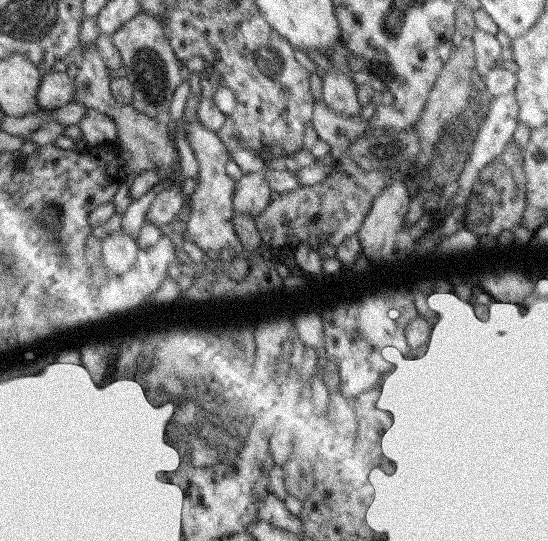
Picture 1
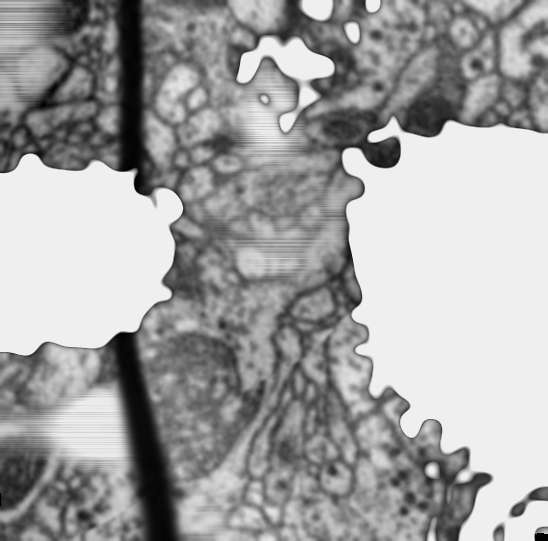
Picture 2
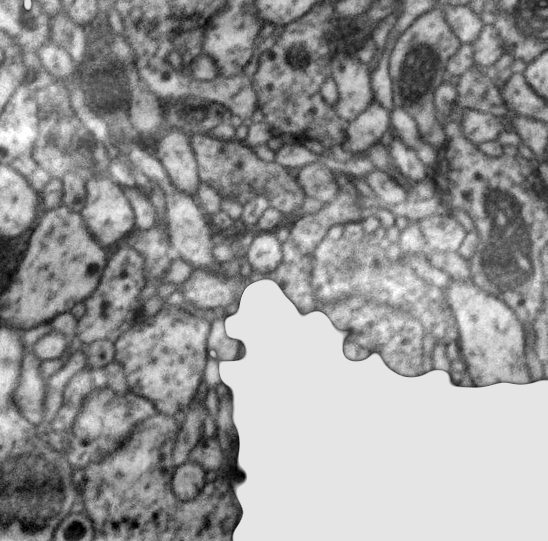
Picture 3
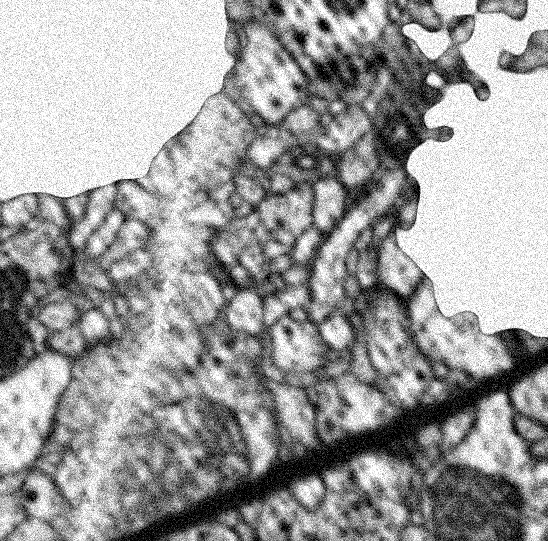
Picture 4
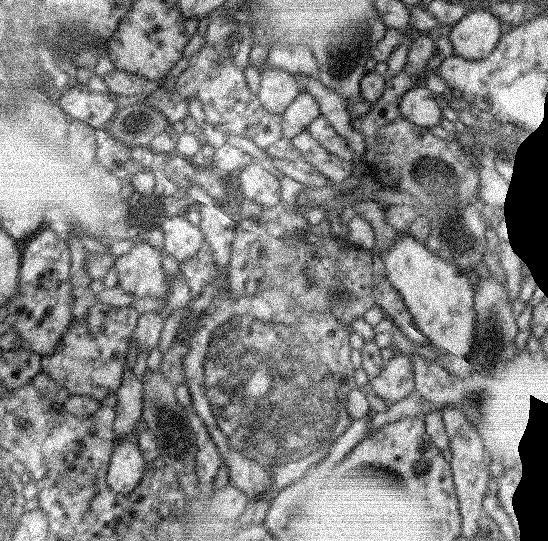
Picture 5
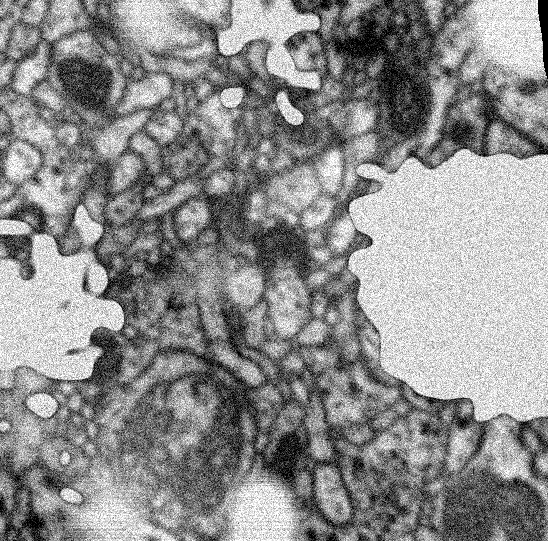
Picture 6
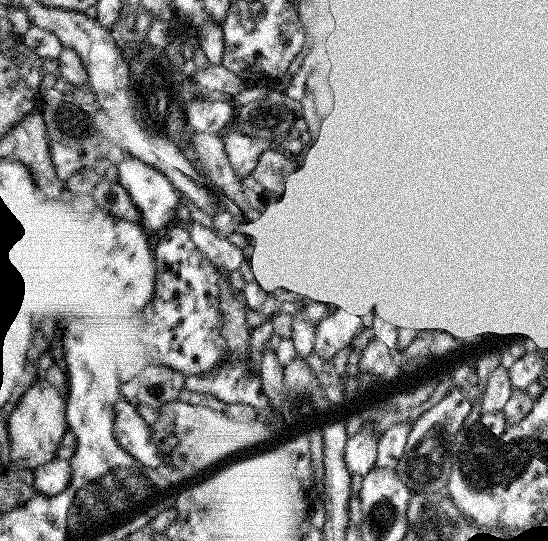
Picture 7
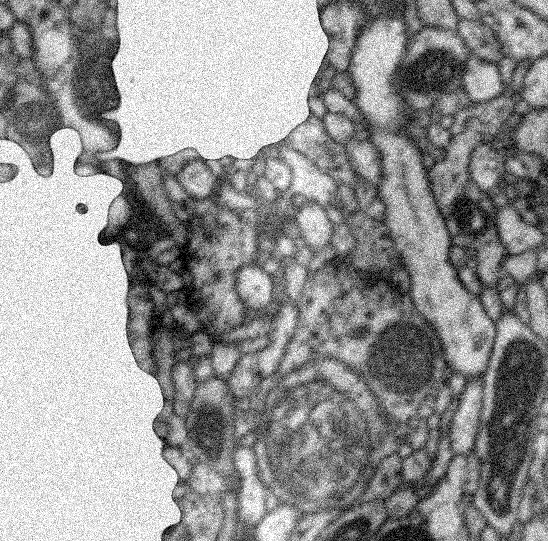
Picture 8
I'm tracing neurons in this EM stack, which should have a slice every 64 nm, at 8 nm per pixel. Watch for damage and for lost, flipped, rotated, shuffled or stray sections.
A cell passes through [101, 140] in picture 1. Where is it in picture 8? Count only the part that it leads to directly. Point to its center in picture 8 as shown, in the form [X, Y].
[486, 170]

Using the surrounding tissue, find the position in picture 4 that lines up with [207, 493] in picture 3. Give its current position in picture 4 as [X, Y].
[287, 503]

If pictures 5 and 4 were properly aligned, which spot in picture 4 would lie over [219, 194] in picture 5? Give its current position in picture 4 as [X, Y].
[229, 247]

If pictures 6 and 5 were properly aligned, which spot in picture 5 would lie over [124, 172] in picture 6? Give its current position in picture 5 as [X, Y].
[325, 132]

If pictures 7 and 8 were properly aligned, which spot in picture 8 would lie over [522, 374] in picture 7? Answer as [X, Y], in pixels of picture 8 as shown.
[414, 465]

